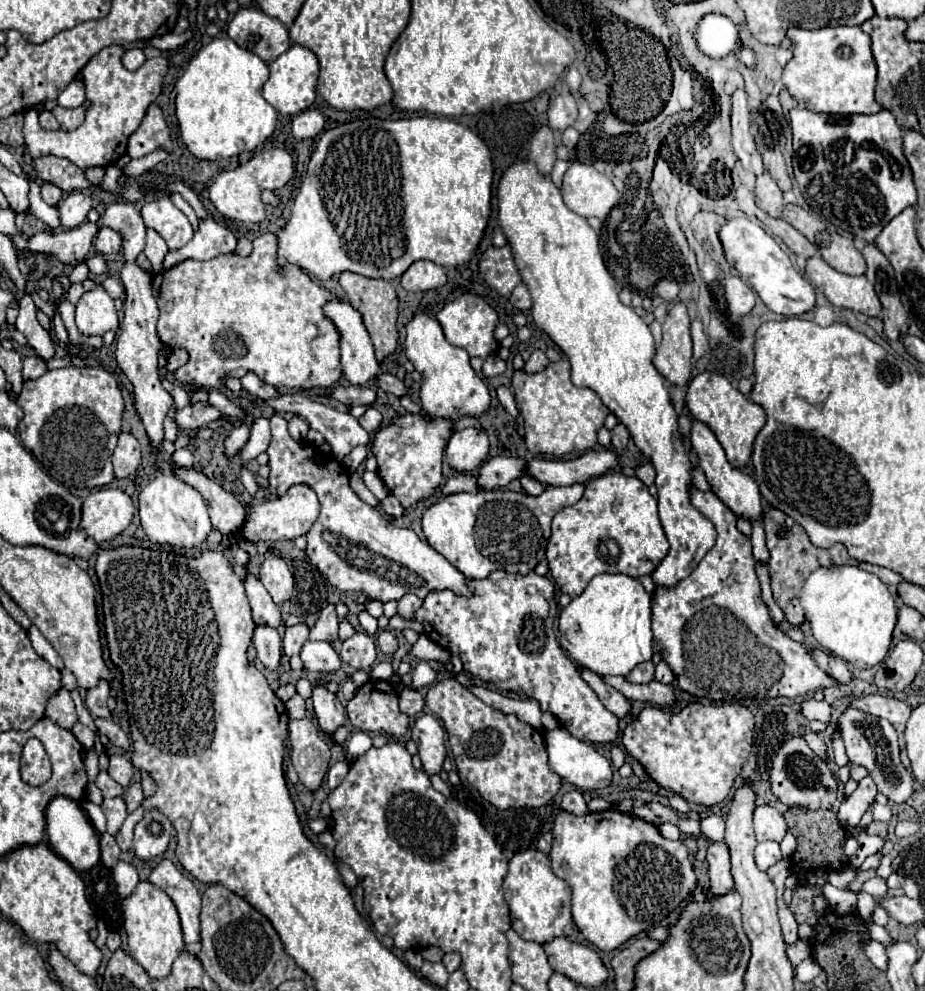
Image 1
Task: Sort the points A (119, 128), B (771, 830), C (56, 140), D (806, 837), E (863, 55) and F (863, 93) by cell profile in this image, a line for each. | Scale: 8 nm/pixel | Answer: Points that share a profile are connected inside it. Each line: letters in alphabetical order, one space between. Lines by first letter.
A C
B
D
E F

